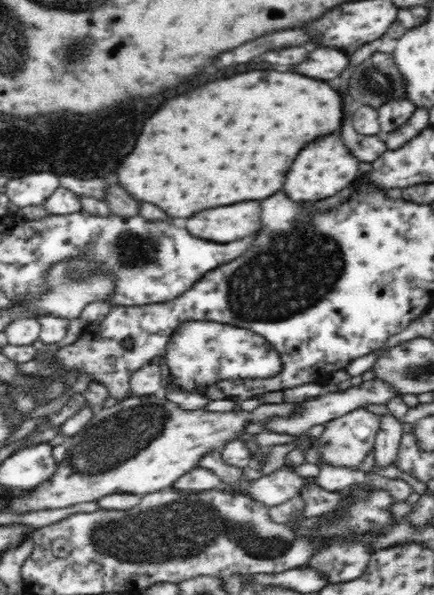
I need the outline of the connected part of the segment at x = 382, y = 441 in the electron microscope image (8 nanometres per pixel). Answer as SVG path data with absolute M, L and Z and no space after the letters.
M390 412L379 416L379 421L380 428L376 432L373 446L375 462L380 467L394 466L400 438L405 430L404 424Z

